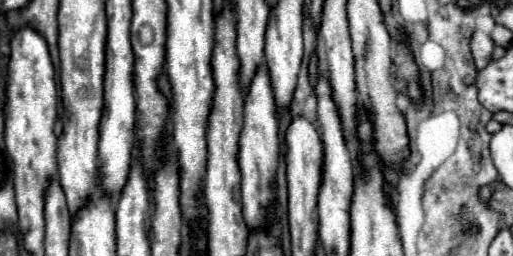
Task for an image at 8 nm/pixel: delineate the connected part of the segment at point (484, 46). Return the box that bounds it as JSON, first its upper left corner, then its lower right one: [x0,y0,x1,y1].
[471,29,495,69]

